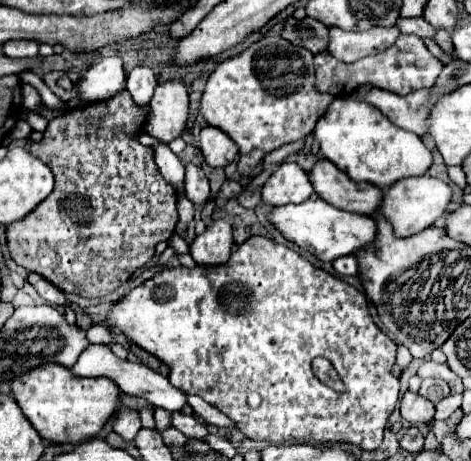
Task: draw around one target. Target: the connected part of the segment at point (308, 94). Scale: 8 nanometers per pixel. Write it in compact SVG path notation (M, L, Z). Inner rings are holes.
M263 37L243 53L229 57L209 75L199 101L199 115L207 125L227 133L239 147L237 171L251 175L263 157L313 131L317 117L333 97L317 93L313 81L313 53L291 47L281 37Z

